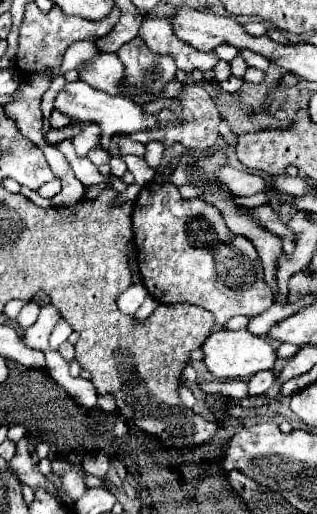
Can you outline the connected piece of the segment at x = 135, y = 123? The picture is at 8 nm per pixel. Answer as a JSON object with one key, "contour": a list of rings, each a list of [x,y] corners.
{"contour":[[[83,81],[65,83],[65,87],[55,97],[53,109],[71,117],[73,121],[91,121],[101,125],[100,145],[106,152],[109,152],[109,141],[113,133],[135,133],[145,129],[157,129],[157,115],[147,115],[141,105],[133,105],[133,101],[125,97],[111,97],[109,93],[99,93],[99,89],[93,89]]]}

